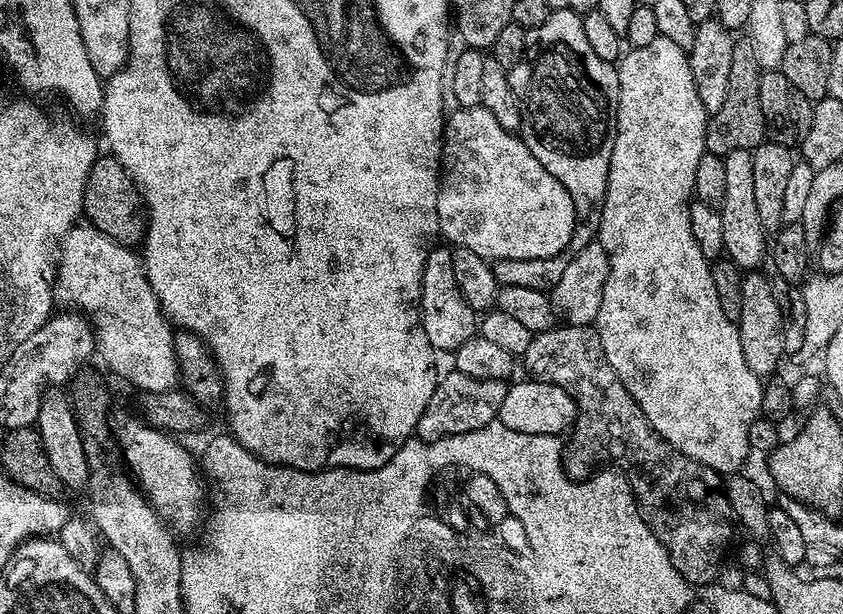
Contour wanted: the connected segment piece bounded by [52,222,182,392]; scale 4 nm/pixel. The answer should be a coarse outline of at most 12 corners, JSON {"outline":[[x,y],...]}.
{"outline":[[87,222],[52,299],[140,392],[181,383],[176,332],[131,247]]}

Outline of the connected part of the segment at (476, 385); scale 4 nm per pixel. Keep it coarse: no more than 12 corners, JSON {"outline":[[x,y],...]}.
{"outline":[[455,370],[437,379],[415,439],[473,432],[499,417],[509,385]]}

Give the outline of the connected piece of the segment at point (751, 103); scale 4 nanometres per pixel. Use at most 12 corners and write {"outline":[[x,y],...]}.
{"outline":[[737,39],[730,94],[711,113],[705,149],[751,152],[766,139],[758,54]]}

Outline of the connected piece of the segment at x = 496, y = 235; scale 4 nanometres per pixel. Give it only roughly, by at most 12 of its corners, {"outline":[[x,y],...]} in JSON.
{"outline":[[482,106],[442,133],[440,236],[565,253],[566,186]]}

